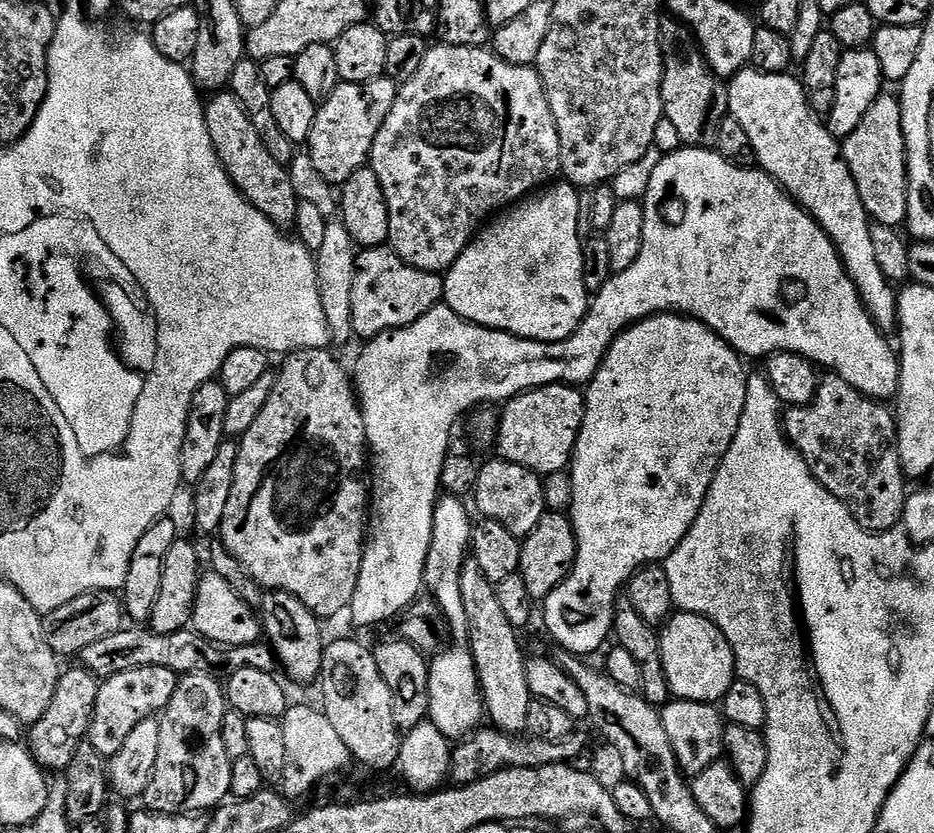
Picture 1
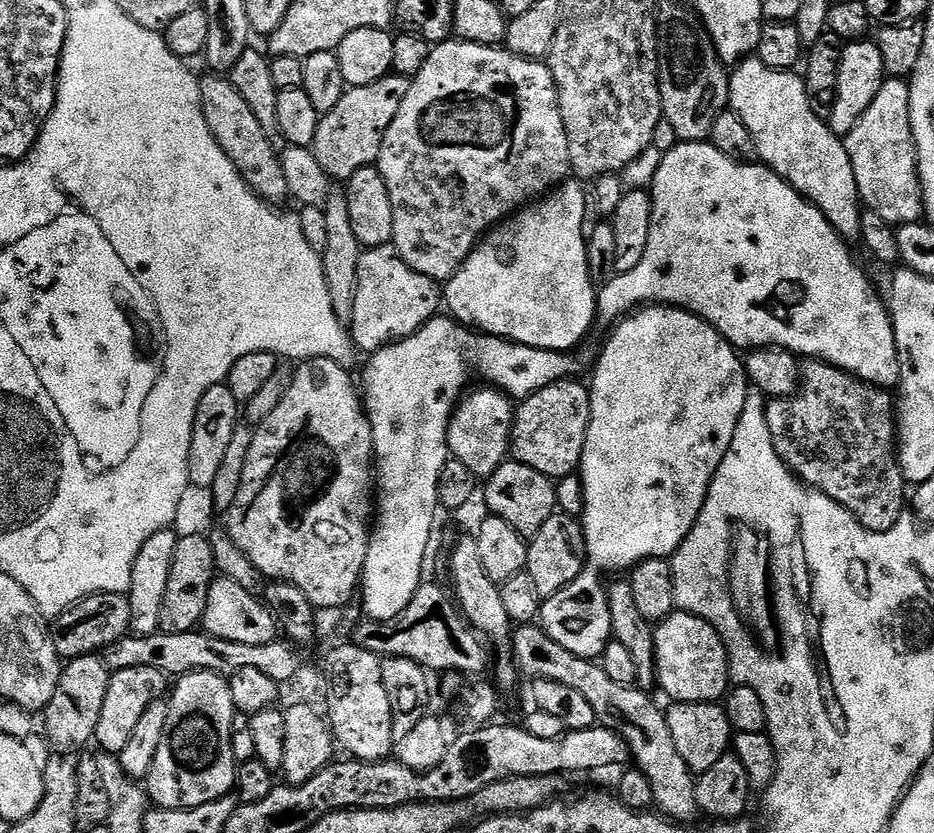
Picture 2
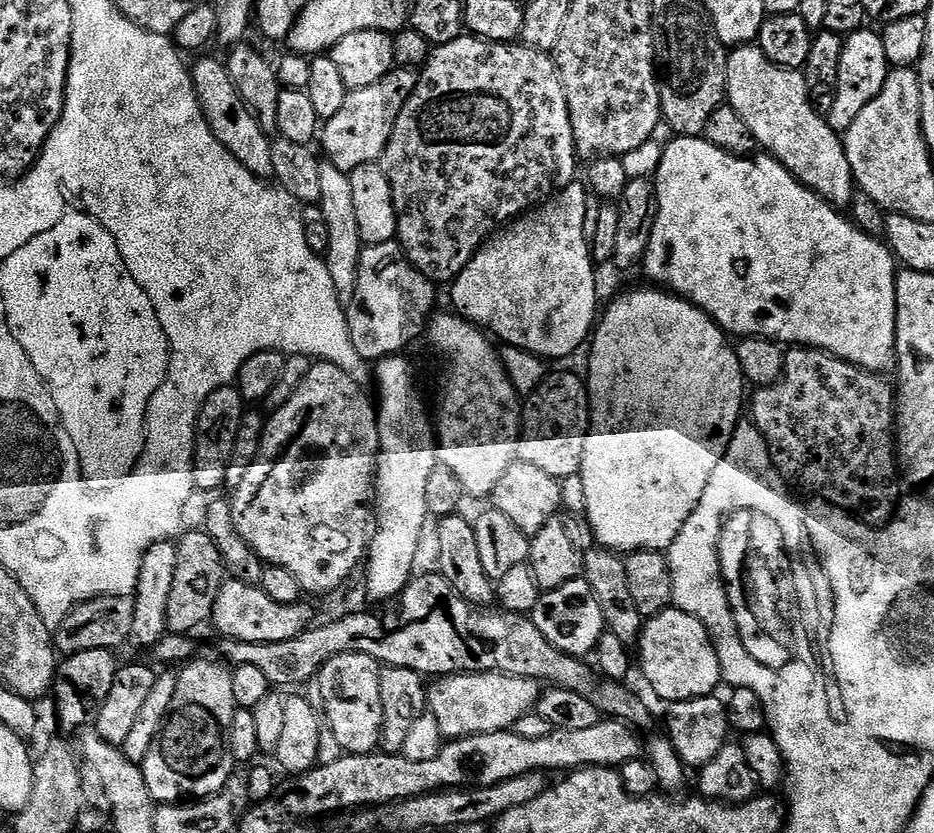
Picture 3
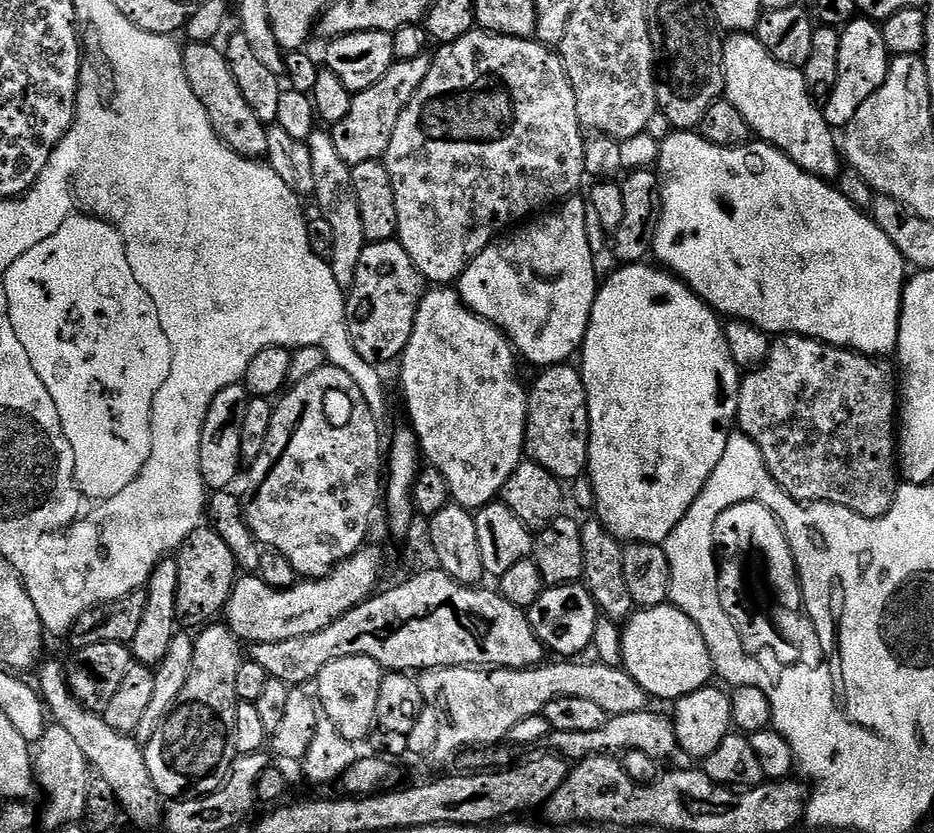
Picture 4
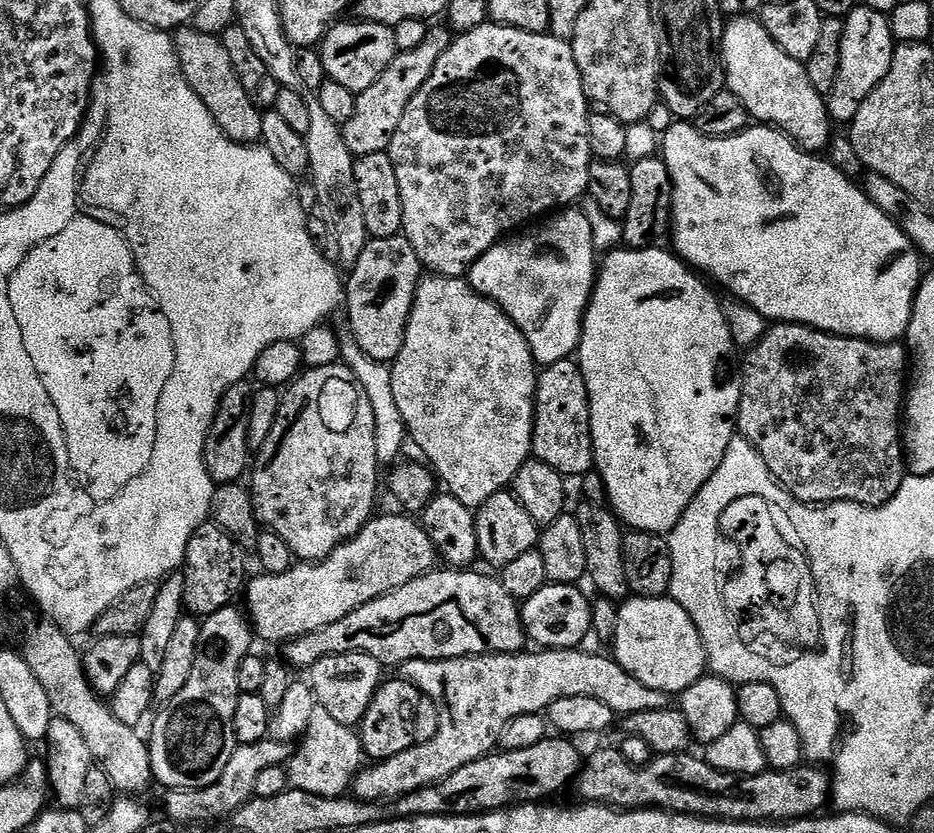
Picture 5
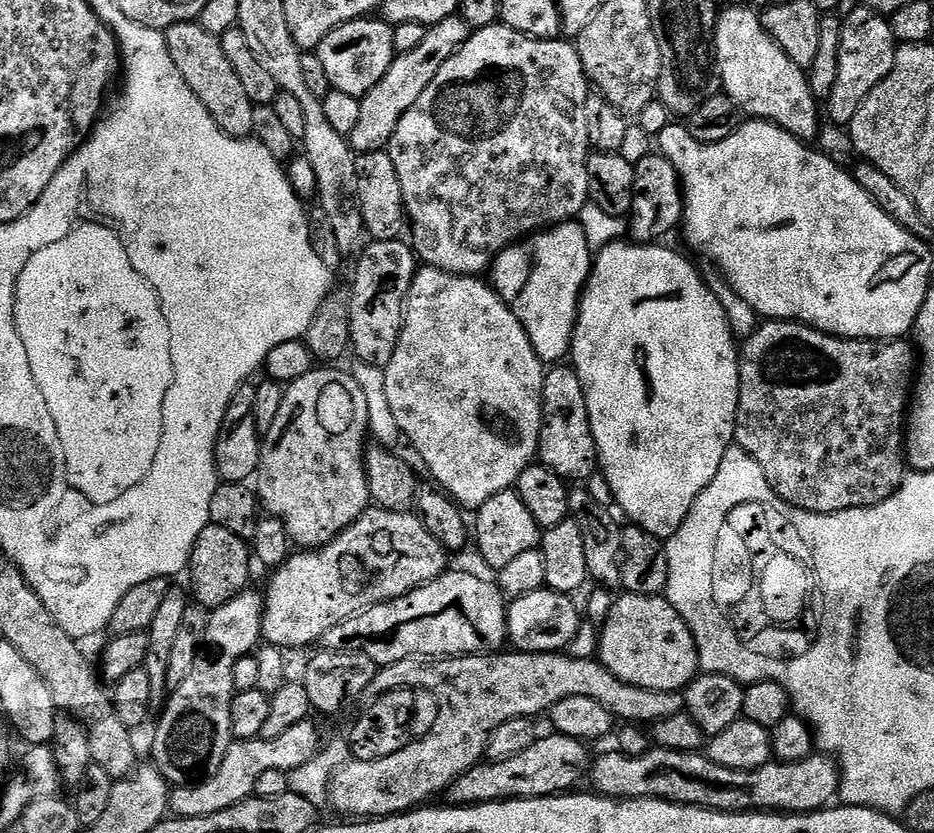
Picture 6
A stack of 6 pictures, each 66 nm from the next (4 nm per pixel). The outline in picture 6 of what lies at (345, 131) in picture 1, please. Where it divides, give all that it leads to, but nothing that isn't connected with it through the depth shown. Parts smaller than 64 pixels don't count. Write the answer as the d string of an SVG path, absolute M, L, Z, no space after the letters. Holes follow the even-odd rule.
M459 14L446 18L442 22L431 25L428 28L426 38L414 50L401 52L392 61L390 70L374 86L374 90L367 92L360 100L358 110L358 122L354 125L350 137L353 152L382 152L388 147L388 143L394 138L394 130L398 130L398 122L410 110L410 106L434 82L434 74L444 63L452 57L461 46L468 41L470 29L468 23Z

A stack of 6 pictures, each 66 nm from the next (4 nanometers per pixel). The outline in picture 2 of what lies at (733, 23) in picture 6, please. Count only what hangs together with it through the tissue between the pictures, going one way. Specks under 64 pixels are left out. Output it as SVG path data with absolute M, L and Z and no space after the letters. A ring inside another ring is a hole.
M745 58L731 69L728 85L731 111L736 112L742 122L746 122L746 130L750 130L754 138L759 163L777 172L789 186L798 190L798 194L822 210L830 226L834 226L834 230L838 230L838 234L845 240L859 241L864 231L862 201L858 194L858 182L854 182L854 166L850 166L850 154L843 139L830 131L827 119L822 118L821 113L809 102L803 79L795 71L779 72L766 66L759 58Z

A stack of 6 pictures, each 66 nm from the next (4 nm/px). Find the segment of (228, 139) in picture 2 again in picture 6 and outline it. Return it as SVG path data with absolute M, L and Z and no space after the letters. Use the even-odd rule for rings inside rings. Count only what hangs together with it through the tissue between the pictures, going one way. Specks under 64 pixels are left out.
M187 20L167 28L164 37L170 58L174 58L174 66L178 66L178 74L186 78L186 86L190 86L202 106L206 106L210 118L214 118L214 122L226 134L251 137L254 105L250 98L246 98L246 90L242 87L238 74L234 74L234 66L230 66L230 61L226 59L219 36L206 34L200 23Z

